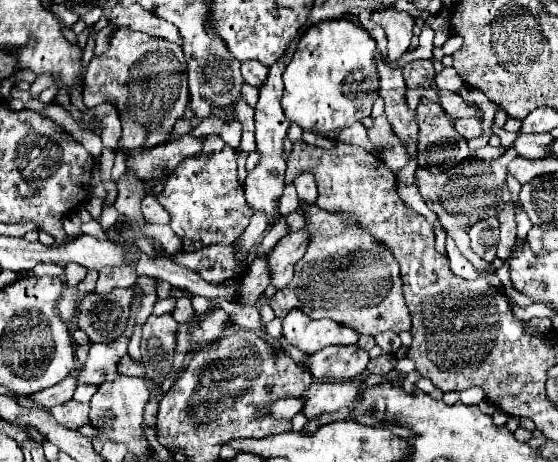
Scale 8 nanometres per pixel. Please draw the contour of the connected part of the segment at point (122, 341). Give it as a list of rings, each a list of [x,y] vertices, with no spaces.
[[[135,294],[133,306],[131,306],[131,318],[121,338],[117,338],[111,344],[91,344],[85,368],[77,376],[79,384],[103,384],[103,382],[113,382],[117,378],[117,360],[127,354],[127,344],[133,332],[135,312],[139,308],[139,302],[141,298]]]

